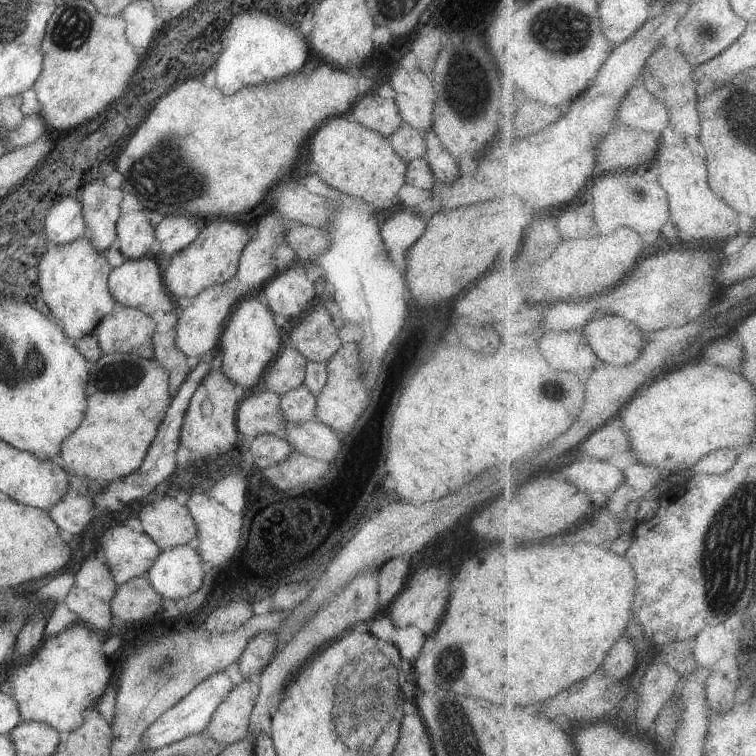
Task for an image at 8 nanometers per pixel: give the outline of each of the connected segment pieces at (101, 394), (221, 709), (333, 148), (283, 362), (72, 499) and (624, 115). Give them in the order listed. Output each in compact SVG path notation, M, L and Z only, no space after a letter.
M112 352L101 356L89 369L88 406L80 426L68 435L60 449L60 463L67 472L74 472L90 480L107 484L136 472L156 438L166 411L172 402L168 372L155 358L144 358L136 353Z
M243 680L240 684L234 685L212 714L201 735L223 747L238 742L240 738L246 738L258 694L259 686L252 680Z
M347 116L328 118L308 144L310 175L318 174L328 186L373 204L378 211L389 211L401 202L398 192L406 184L407 163L396 154L389 139L363 124L349 121Z
M292 345L287 346L273 359L264 372L264 386L276 394L288 394L303 384L308 360Z
M69 493L50 510L49 515L63 535L69 538L80 534L90 524L96 516L96 506L93 498Z
M644 83L638 84L624 98L619 124L628 128L642 128L660 135L671 126L670 111L668 104L656 94L652 94Z

